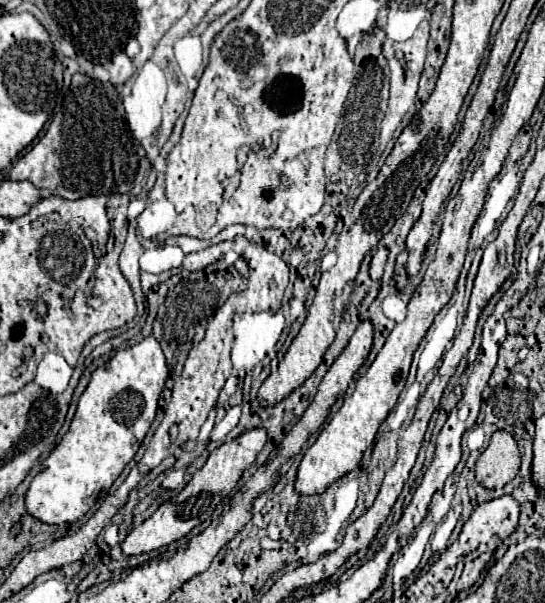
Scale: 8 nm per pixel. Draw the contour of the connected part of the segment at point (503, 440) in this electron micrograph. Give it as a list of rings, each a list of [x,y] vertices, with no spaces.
[[[494,431],[490,445],[476,461],[476,479],[486,489],[502,489],[520,471],[520,451],[508,431]]]

